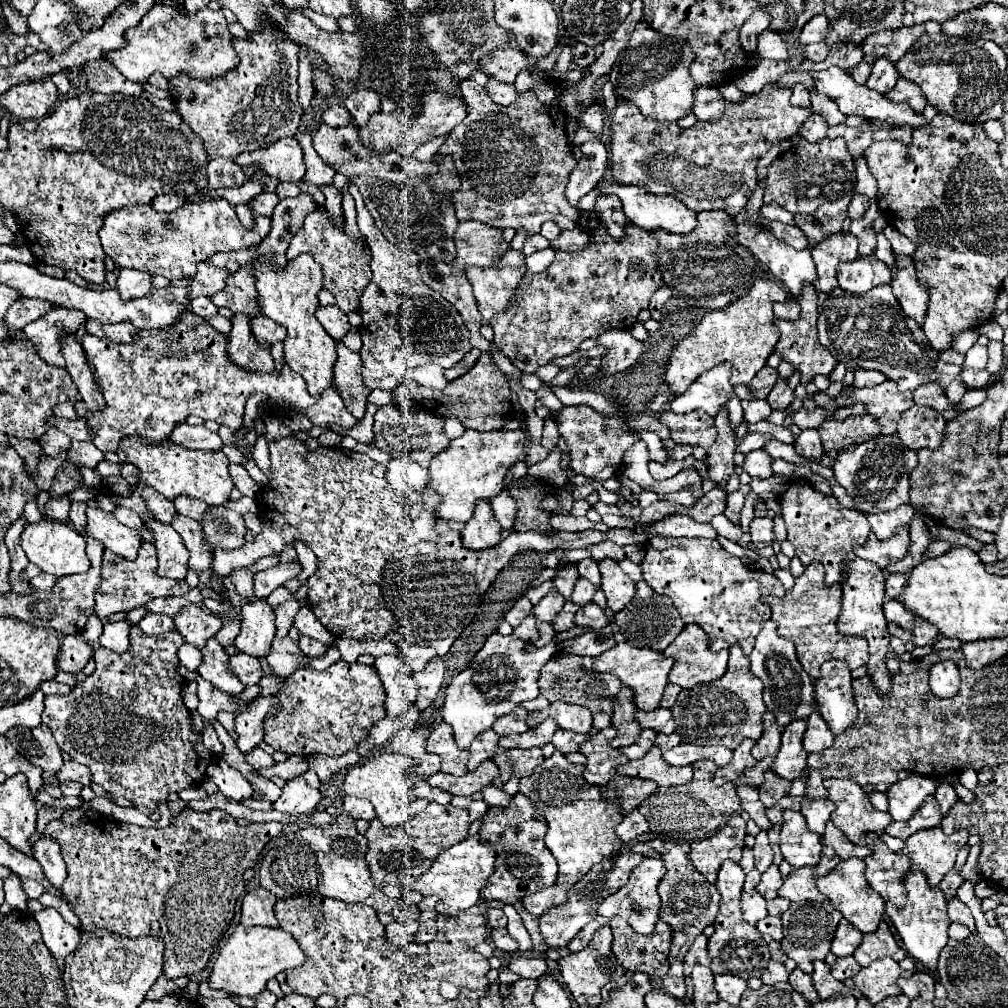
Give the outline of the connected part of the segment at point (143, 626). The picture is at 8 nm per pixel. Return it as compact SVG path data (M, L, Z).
M146 614L140 622L138 622L138 628L142 632L146 632L148 636L158 636L166 630L172 630L174 628L174 620L170 616L162 616L162 614Z

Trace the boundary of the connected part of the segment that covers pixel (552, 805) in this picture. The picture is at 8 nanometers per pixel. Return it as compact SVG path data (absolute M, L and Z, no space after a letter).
M554 752L538 768L534 768L534 772L528 778L520 780L520 792L530 796L534 806L542 810L548 822L546 846L560 866L558 880L552 888L522 898L526 910L536 916L540 916L550 906L562 904L566 900L566 890L570 890L594 864L602 862L608 856L614 856L622 846L614 832L616 824L624 818L622 808L618 808L618 802L602 800L600 788L594 784L586 784L582 768L586 766L572 764L566 756Z

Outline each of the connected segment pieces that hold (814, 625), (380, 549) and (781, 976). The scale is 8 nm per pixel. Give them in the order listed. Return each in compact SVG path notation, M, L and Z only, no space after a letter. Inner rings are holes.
M814 562L806 566L806 572L796 578L796 584L792 590L786 592L784 598L772 598L762 596L760 600L769 603L772 608L772 620L778 624L778 634L786 636L794 642L798 660L802 668L816 680L818 670L826 660L842 658L848 662L848 668L854 670L868 662L868 644L862 640L862 636L842 636L836 628L838 610L842 608L842 588L840 584L824 584L824 568L822 564Z
M282 438L270 444L272 446L272 476L268 482L268 492L260 492L260 516L264 518L264 530L254 538L252 544L244 544L236 552L214 550L212 558L212 572L216 576L226 577L237 568L248 567L260 558L279 555L286 544L292 544L294 538L304 540L314 554L318 556L318 570L314 576L308 578L310 590L310 610L314 610L316 618L322 622L328 632L336 638L352 638L352 640L380 640L388 632L398 630L404 636L412 636L422 644L432 646L440 658L444 658L452 644L464 636L464 652L466 656L474 658L476 652L482 648L486 638L494 634L504 622L498 614L506 614L516 600L532 586L532 582L540 576L546 568L546 554L550 550L574 550L574 548L588 548L592 544L612 540L620 546L626 544L642 544L650 536L692 536L692 538L716 538L716 530L706 522L698 524L688 516L668 516L660 522L652 524L650 532L632 532L622 528L612 528L608 532L598 530L584 530L584 532L512 532L494 548L486 548L484 552L472 552L462 546L460 534L450 530L438 536L430 530L430 508L436 508L440 496L434 494L426 486L414 486L412 474L418 474L419 464L406 464L396 462L400 468L392 470L392 488L386 480L386 468L376 464L362 452L346 450L346 448L318 448L308 452L304 442L294 438ZM486 594L494 594L488 598Z
M770 960L770 962L768 962L768 968L766 968L764 974L760 976L760 980L762 980L764 984L770 984L770 986L772 986L772 984L778 984L778 982L786 982L786 980L788 980L788 972L786 972L784 964Z

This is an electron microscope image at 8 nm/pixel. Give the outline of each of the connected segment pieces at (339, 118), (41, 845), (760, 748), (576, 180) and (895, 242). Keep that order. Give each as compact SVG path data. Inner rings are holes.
M330 106L324 114L322 114L322 120L324 124L328 126L346 126L350 122L350 114L346 112L344 106Z
M40 834L40 838L34 844L34 858L40 862L46 878L52 882L52 886L60 888L66 878L66 864L62 860L58 842L46 834Z
M766 712L762 716L762 722L764 722L764 734L752 748L752 756L756 760L762 760L766 756L776 756L780 748L780 726L774 720L774 714Z
M598 140L584 142L580 146L584 158L576 164L574 172L570 174L568 186L566 186L566 200L570 206L574 206L578 212L580 210L580 198L588 194L604 176L608 168L608 152L606 146Z
M886 226L888 228L888 240L890 240L890 244L892 244L892 252L894 254L898 254L898 252L902 252L902 254L906 254L906 256L912 256L914 254L914 244L906 238L906 236L902 236L898 230L894 230L892 226Z

